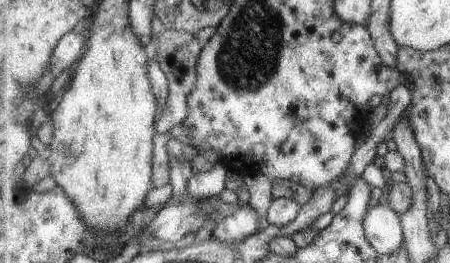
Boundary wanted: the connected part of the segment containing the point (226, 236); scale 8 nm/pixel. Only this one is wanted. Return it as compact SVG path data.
M244 204L240 205L230 217L224 218L212 233L217 240L239 244L258 232L258 225L260 225L258 211L250 204Z

